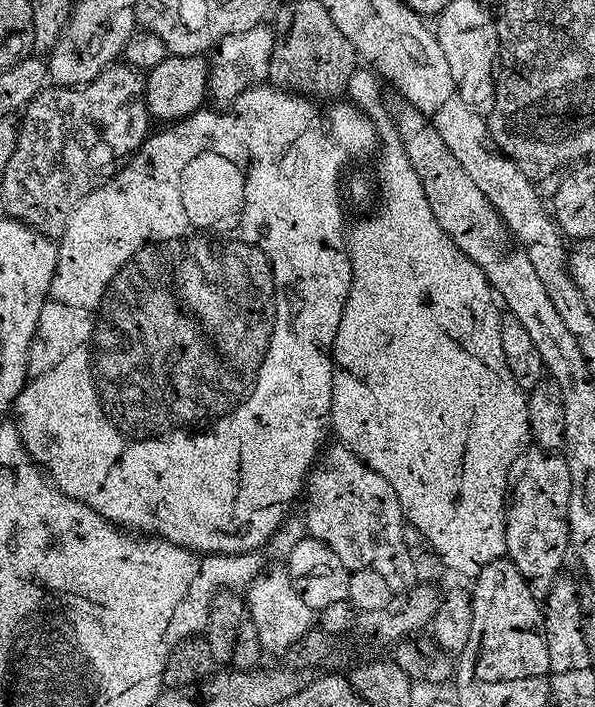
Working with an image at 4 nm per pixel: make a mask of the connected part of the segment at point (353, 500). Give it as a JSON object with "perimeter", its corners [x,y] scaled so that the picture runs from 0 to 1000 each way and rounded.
{"perimeter":[[[576,627],[546,632],[533,649],[514,680],[514,703],[518,702],[518,752],[526,764],[539,764],[546,772],[575,795],[575,801],[592,809],[610,803],[629,806],[654,818],[681,796],[677,755],[681,733],[672,721],[672,711],[659,690],[645,676],[629,665],[622,665]]]}

